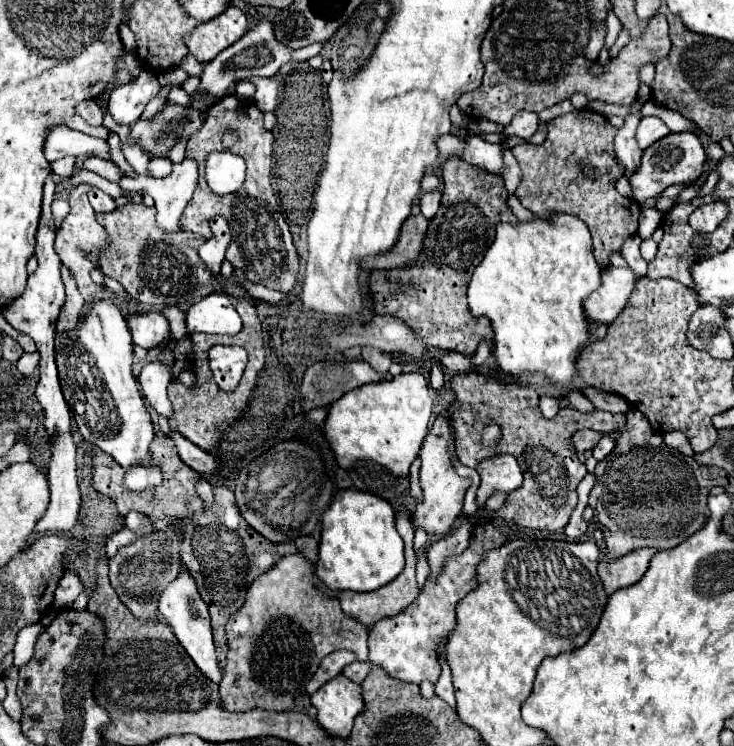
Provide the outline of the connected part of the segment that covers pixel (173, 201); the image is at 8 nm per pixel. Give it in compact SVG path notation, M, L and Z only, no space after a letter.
M184 159L182 163L176 163L172 165L172 173L168 177L162 177L162 179L154 179L154 177L144 177L144 175L138 175L134 179L130 177L124 177L120 181L120 187L124 191L130 191L130 193L148 193L152 199L154 199L154 205L158 209L158 225L166 231L180 231L180 215L184 211L184 207L188 205L188 201L192 199L192 193L198 185L198 163L194 159Z

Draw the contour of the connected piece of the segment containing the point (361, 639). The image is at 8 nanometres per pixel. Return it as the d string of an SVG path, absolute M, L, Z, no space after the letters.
M302 553L282 557L276 563L276 567L260 575L250 585L244 605L228 619L226 635L228 635L228 655L226 665L222 669L222 681L218 687L222 709L232 713L242 713L250 709L288 711L294 699L300 697L304 685L312 679L320 661L338 649L354 651L360 661L368 659L368 645L366 645L368 627L344 615L336 597L324 595L316 589L312 563Z

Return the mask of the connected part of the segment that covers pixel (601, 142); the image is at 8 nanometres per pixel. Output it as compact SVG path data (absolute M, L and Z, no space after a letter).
M592 109L572 111L548 125L548 137L542 145L522 143L512 149L522 167L522 183L516 189L520 203L536 217L570 213L580 217L594 239L594 255L604 269L610 255L620 251L622 243L638 231L640 207L614 189L614 181L624 175L624 165L614 155L616 127Z

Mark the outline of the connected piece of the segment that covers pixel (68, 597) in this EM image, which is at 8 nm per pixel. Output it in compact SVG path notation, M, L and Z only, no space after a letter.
M68 569L64 571L64 575L60 577L58 581L58 587L56 587L56 595L54 595L54 603L52 603L52 609L54 611L62 611L62 609L70 609L72 603L76 601L76 597L84 591L84 585L80 581L80 577L76 575L76 571Z

